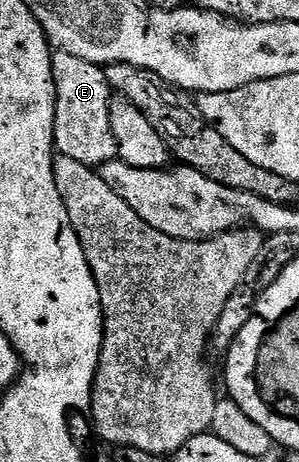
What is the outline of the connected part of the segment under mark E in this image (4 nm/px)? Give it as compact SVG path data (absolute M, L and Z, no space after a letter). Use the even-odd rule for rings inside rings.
M53 50L55 80L55 128L53 145L62 158L79 160L79 164L100 168L117 158L115 132L111 132L111 100L114 95L107 84L104 69L94 62L79 60L71 52Z

